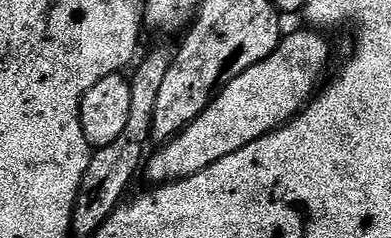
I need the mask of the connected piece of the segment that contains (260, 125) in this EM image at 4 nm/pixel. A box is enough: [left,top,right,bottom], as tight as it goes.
[143,29,329,185]

